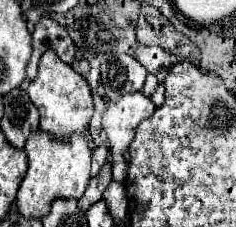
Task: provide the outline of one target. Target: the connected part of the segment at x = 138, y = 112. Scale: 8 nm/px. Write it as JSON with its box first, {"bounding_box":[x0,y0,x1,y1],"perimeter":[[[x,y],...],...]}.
{"bounding_box":[102,93,156,181],"perimeter":[[[128,93],[120,97],[116,103],[108,105],[102,117],[102,125],[106,129],[110,149],[112,149],[112,179],[114,181],[125,180],[128,162],[124,158],[124,153],[128,151],[140,121],[148,119],[154,113],[154,109],[156,105],[142,93]]]}

